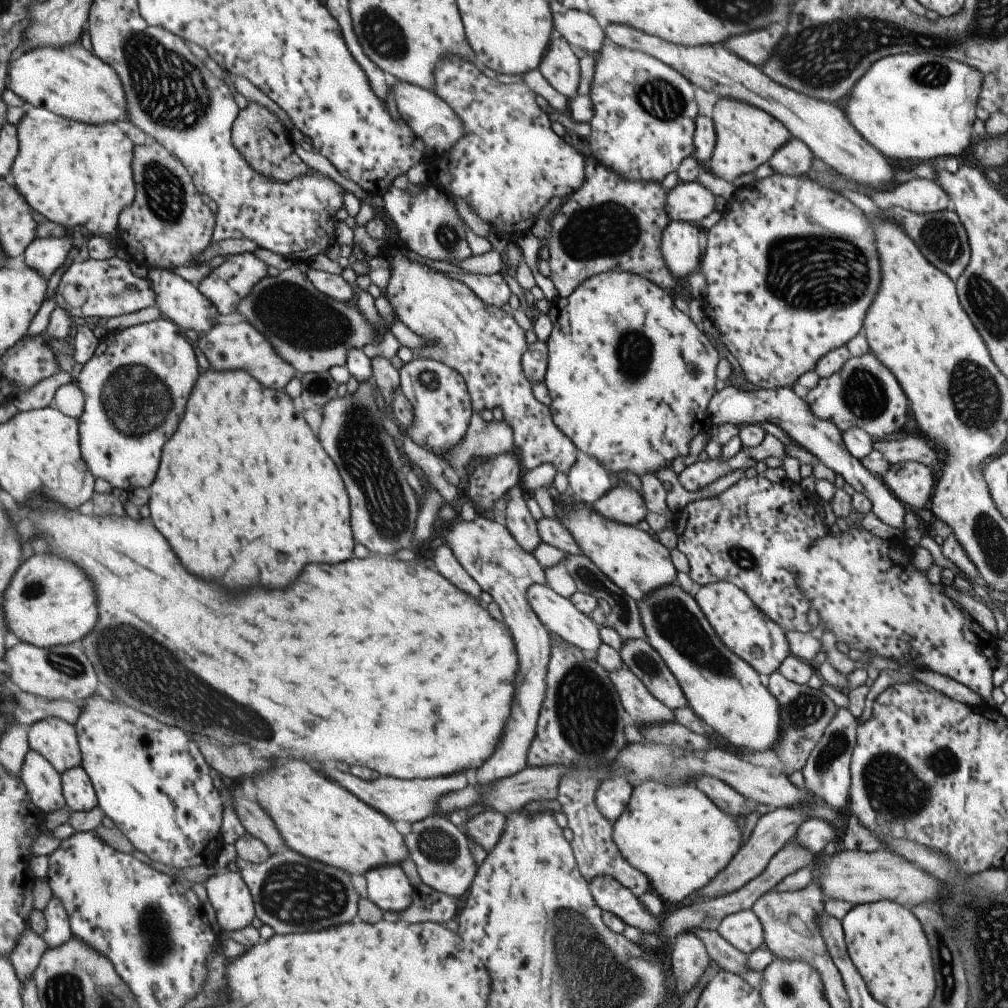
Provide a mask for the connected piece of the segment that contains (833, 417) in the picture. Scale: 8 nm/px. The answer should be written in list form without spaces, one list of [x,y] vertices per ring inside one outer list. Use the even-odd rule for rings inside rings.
[[[869,350],[858,357],[850,356],[837,372],[820,378],[804,399],[817,418],[833,421],[840,433],[846,428],[858,426],[871,438],[881,438],[902,432],[907,416],[908,400],[897,379]]]

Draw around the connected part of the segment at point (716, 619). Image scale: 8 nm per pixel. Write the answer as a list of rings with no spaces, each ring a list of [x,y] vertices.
[[[719,581],[700,586],[693,597],[720,641],[758,674],[769,676],[790,654],[784,631],[769,620],[734,584]]]

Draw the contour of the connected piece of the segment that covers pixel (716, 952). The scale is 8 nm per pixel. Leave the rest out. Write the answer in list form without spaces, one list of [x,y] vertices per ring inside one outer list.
[[[687,929],[705,945],[709,959],[714,960],[720,970],[729,971],[740,976],[751,988],[759,991],[762,985],[760,971],[747,967],[746,954],[733,948],[716,930]]]

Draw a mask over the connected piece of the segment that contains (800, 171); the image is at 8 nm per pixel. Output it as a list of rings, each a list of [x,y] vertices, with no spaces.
[[[791,137],[789,142],[780,146],[768,165],[774,173],[798,177],[806,174],[811,166],[812,152],[798,138]]]

